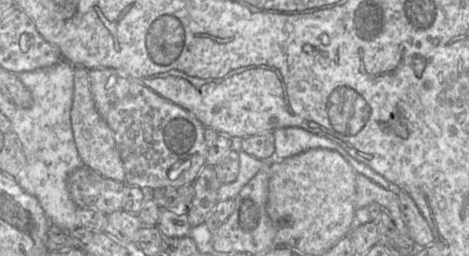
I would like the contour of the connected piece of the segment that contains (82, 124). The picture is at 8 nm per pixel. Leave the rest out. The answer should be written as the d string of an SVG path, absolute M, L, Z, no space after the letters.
M74 66L74 94L71 109L71 126L78 153L84 165L91 167L100 175L125 182L125 169L117 148L114 133L98 112L91 93L89 70Z

